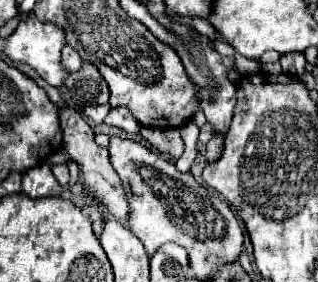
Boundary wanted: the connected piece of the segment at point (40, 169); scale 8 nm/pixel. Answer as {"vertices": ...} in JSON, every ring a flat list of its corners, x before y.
{"vertices":[[43,163,43,165,37,165,35,169,29,169,27,173,23,173,23,193,29,195,31,199,61,195,61,185,55,181,51,167,47,163]]}

